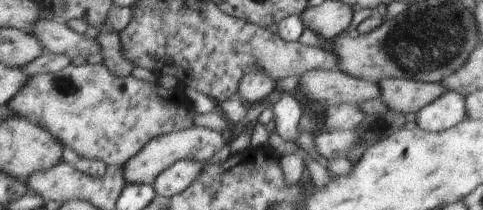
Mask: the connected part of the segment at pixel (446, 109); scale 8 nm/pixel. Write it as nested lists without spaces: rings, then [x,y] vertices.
[[[444,91],[442,95],[417,111],[414,122],[418,129],[441,132],[458,125],[466,118],[465,97],[454,92]]]

